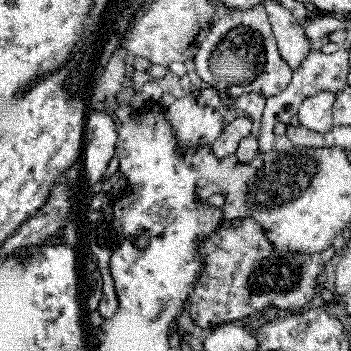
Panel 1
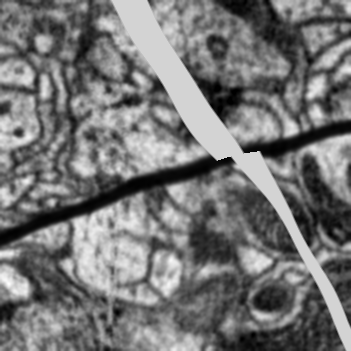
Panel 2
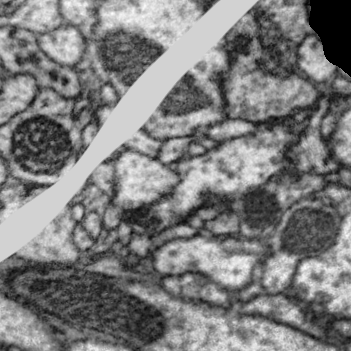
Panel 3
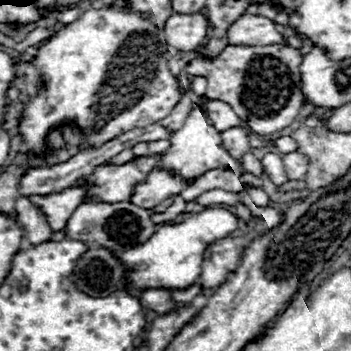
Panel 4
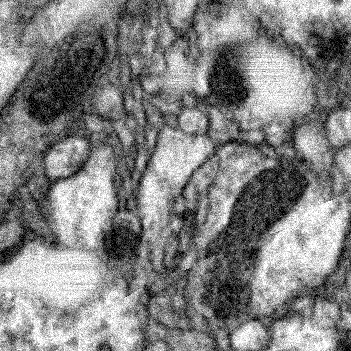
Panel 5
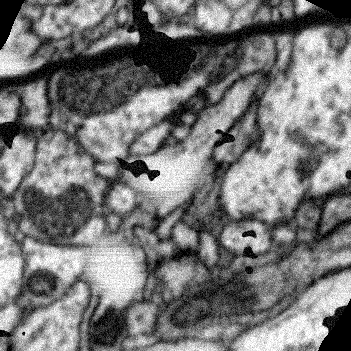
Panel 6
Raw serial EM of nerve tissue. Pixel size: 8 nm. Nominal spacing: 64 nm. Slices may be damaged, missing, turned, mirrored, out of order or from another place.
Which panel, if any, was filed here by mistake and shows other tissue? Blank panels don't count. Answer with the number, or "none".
2

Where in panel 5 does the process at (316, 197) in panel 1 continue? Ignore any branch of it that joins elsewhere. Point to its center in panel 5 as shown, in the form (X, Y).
(269, 224)

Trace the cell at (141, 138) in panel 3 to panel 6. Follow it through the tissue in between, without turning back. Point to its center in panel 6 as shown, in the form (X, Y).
(151, 140)

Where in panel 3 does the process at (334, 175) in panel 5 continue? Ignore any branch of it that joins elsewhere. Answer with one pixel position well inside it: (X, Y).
(80, 9)

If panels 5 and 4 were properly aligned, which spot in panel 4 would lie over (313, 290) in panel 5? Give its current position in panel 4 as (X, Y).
(22, 73)

